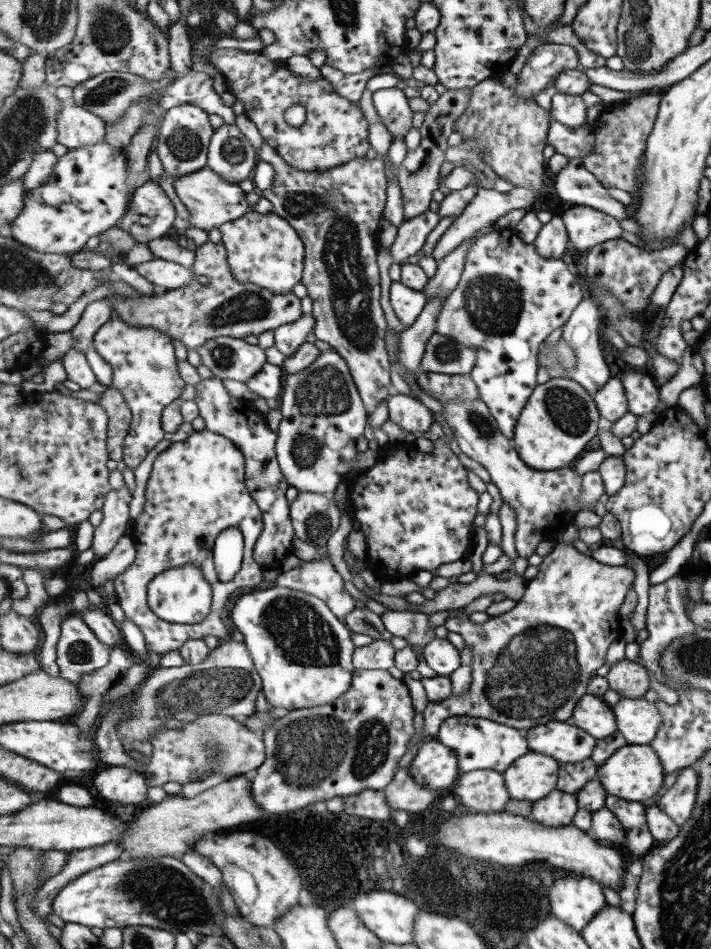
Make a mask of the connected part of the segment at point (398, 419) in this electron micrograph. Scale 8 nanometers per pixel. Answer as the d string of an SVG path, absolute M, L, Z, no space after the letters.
M394 393L387 401L390 420L409 433L421 435L435 423L433 412L417 398Z

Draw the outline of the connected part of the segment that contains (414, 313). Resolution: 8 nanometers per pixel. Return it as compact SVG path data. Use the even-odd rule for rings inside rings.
M400 280L391 281L389 296L392 308L405 329L416 324L429 299L424 291L415 290Z

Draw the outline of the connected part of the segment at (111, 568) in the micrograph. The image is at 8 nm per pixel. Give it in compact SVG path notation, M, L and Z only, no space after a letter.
M129 534L123 535L107 556L94 561L90 574L93 588L100 591L105 582L116 580L135 562L137 555L138 550L134 540Z

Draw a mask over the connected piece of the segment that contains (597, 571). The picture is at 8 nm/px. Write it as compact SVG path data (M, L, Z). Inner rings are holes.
M556 543L553 550L543 558L542 563L539 565L537 575L529 580L528 587L525 596L518 601L513 610L500 614L498 617L490 617L485 624L477 624L473 622L469 614L457 613L457 615L451 615L444 622L445 628L451 632L456 632L463 636L466 646L471 648L474 659L472 662L473 667L473 682L469 687L469 690L464 695L451 695L448 699L442 700L438 703L429 703L425 709L425 728L419 735L415 734L408 746L409 752L411 748L414 748L418 744L419 739L429 741L436 740L441 729L443 729L454 717L469 716L486 718L501 724L517 727L519 730L532 729L534 726L547 725L553 721L565 722L570 720L573 713L576 710L576 706L579 704L581 698L585 696L585 693L589 692L590 681L595 674L595 670L599 670L601 666L605 666L605 656L607 656L607 650L613 642L617 641L622 636L621 628L621 607L627 603L627 596L629 590L633 588L633 582L635 582L635 572L629 565L615 566L609 563L599 562L594 556L579 552L577 548L572 545L565 545L563 543Z

